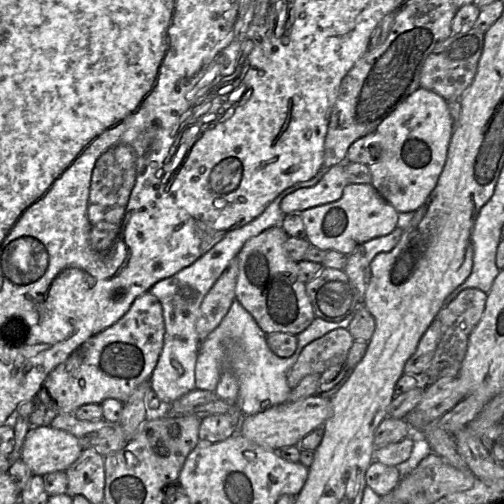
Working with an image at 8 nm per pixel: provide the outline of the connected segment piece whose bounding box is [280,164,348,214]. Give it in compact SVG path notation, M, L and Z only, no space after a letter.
M344 164L325 169L321 180L314 186L300 188L287 194L280 207L284 214L300 213L305 209L339 200L348 185Z

